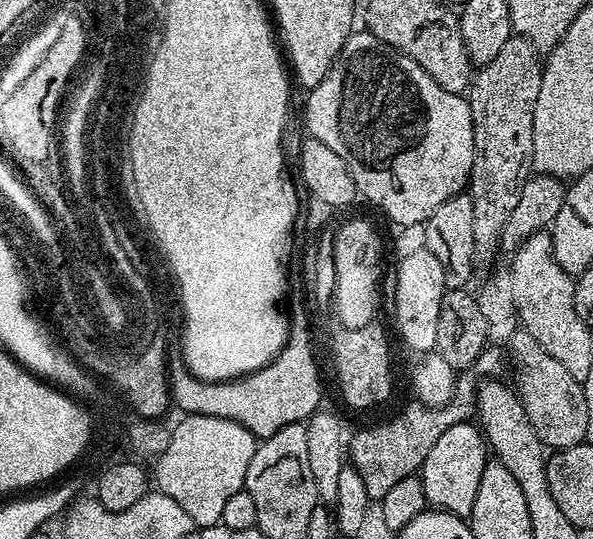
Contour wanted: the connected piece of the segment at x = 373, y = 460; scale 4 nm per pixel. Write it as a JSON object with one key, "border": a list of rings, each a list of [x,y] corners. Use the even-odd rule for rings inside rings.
{"border":[[[488,344],[477,356],[471,368],[463,369],[456,378],[454,396],[441,407],[428,407],[417,400],[410,400],[394,418],[358,431],[348,442],[348,452],[354,467],[365,485],[371,501],[380,502],[401,478],[413,475],[422,467],[423,460],[432,450],[433,443],[449,427],[467,423],[477,409],[478,386],[483,379],[497,379],[508,366],[505,349]]]}

